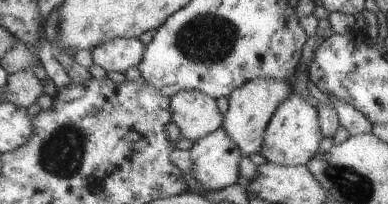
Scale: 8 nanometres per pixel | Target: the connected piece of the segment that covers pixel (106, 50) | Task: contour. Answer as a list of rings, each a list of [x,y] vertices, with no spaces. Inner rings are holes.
[[[121,38],[105,41],[91,50],[95,64],[102,67],[107,73],[118,71],[125,74],[129,67],[141,63],[145,45],[139,38]]]

